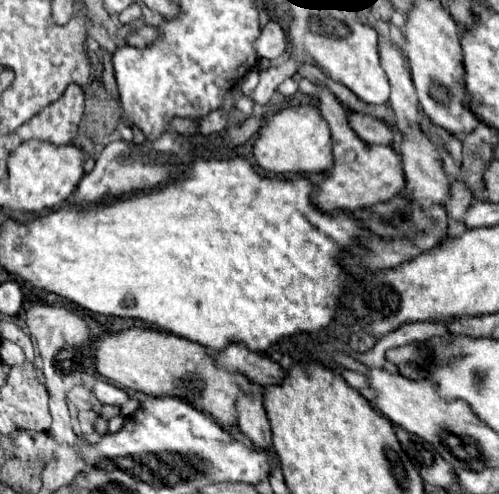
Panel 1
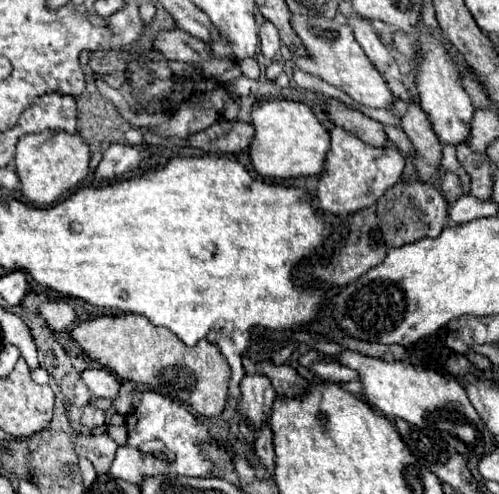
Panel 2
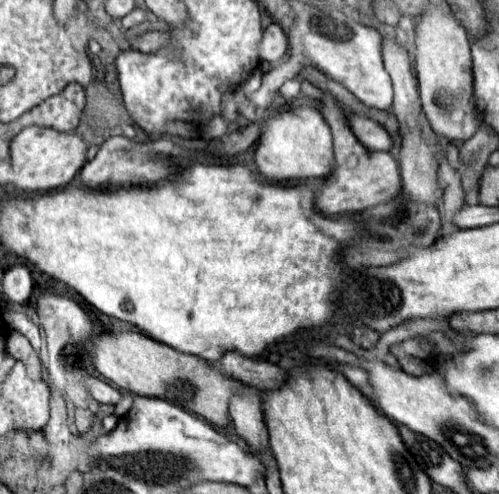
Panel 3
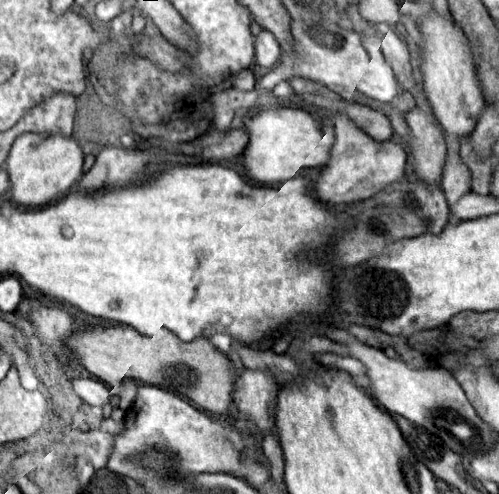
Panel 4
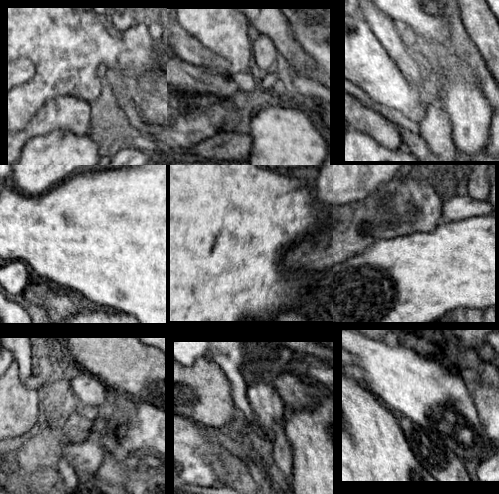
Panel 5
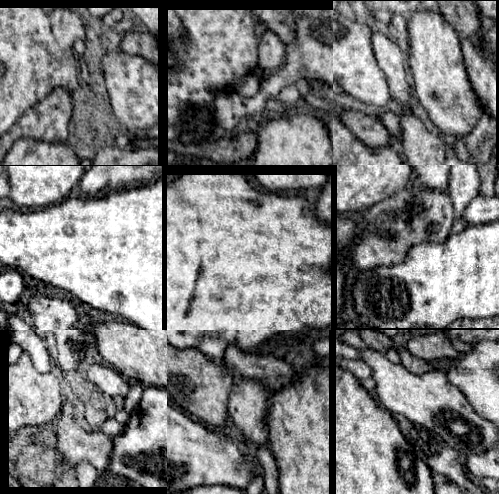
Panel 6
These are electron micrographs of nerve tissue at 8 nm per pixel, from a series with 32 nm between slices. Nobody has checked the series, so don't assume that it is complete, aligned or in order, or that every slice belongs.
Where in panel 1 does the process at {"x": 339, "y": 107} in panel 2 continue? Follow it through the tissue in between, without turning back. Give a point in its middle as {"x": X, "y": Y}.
{"x": 373, "y": 131}

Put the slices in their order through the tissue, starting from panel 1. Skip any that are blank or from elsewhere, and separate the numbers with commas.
1, 3, 6, 4, 2, 5

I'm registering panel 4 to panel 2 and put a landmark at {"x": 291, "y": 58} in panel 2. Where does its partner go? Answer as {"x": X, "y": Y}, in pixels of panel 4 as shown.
{"x": 291, "y": 65}

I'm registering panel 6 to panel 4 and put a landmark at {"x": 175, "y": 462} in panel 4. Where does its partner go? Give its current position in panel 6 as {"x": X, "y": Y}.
{"x": 169, "y": 474}

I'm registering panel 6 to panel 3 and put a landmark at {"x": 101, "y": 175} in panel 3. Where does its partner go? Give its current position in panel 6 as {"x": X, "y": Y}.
{"x": 98, "y": 185}

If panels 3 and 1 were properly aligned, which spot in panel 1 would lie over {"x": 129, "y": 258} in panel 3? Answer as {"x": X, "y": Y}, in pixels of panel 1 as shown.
{"x": 130, "y": 257}

